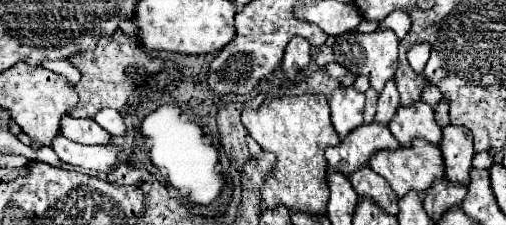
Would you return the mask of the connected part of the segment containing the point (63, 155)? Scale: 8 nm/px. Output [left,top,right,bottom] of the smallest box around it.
[51,135,119,173]

